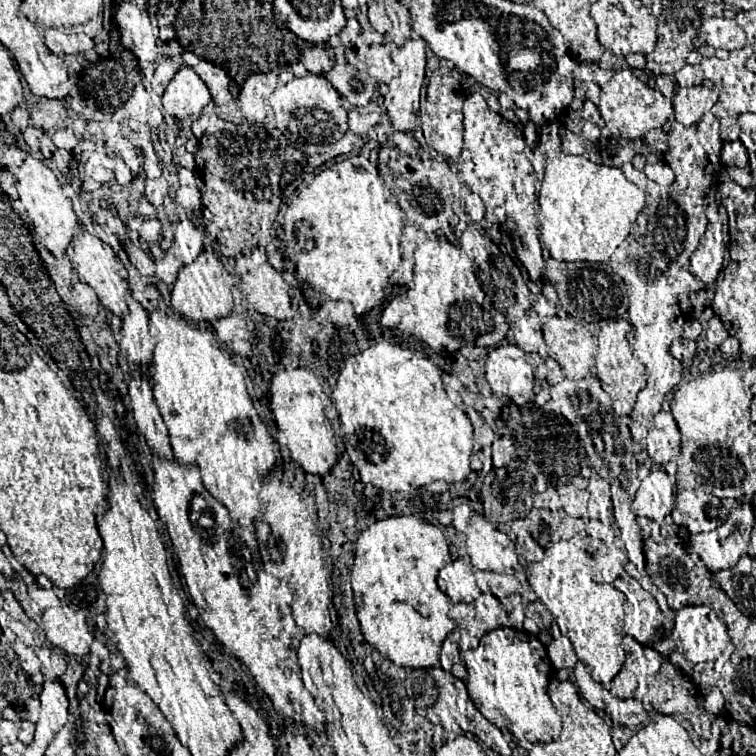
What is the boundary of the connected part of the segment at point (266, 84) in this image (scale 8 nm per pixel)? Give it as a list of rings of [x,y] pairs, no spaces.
[[[256,72],[246,78],[238,96],[238,104],[246,120],[258,122],[258,124],[266,124],[272,120],[268,96],[274,88],[276,88],[276,74],[272,72],[268,74]]]

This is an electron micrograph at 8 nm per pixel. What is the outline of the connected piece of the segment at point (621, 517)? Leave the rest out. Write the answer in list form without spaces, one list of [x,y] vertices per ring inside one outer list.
[[[590,374],[582,380],[562,380],[560,384],[550,386],[550,400],[556,404],[560,414],[574,426],[578,432],[582,446],[586,454],[592,460],[592,466],[596,468],[598,476],[610,484],[610,500],[614,508],[614,522],[618,526],[620,538],[626,544],[628,560],[636,566],[636,570],[646,572],[646,562],[644,562],[644,542],[642,542],[642,532],[636,524],[636,514],[630,508],[630,502],[634,498],[634,492],[638,488],[638,478],[636,478],[636,460],[630,450],[630,436],[624,418],[616,416],[616,412],[610,406],[608,394],[600,388],[598,380]]]

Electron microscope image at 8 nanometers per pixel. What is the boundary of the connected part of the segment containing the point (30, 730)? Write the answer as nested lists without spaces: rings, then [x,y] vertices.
[[[20,720],[18,722],[18,740],[28,746],[34,740],[34,722],[30,720]]]

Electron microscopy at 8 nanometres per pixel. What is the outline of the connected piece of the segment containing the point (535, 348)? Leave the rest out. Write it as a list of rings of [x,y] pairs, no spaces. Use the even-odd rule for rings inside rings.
[[[532,310],[522,314],[520,318],[516,318],[510,330],[512,330],[514,342],[522,350],[536,352],[536,354],[544,356],[546,344],[544,344],[544,338],[542,338],[542,322],[540,322],[540,318]]]

